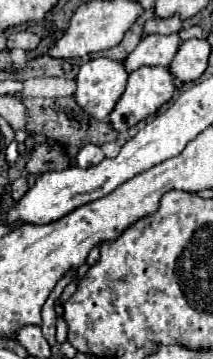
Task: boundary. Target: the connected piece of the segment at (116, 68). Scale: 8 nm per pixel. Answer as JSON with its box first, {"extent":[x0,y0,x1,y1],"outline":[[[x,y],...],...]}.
{"extent":[77,60,127,120],"outline":[[[87,60],[77,74],[77,104],[87,114],[105,120],[125,92],[127,76],[127,70],[117,60]]]}

